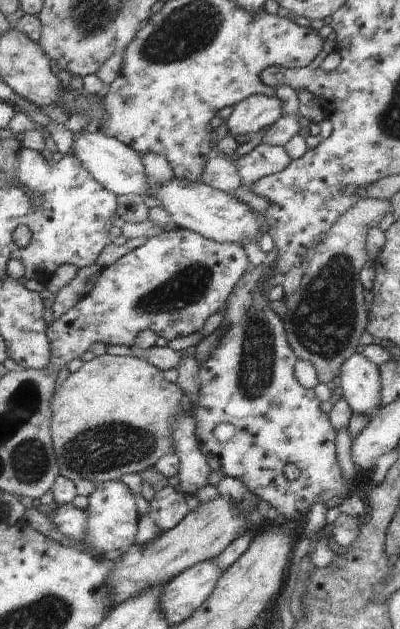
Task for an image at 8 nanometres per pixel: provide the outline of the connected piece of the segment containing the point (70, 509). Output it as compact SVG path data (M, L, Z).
M57 504L54 515L51 516L51 522L55 528L69 536L70 540L84 542L88 528L88 512L75 508L73 504Z

